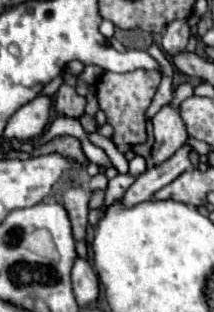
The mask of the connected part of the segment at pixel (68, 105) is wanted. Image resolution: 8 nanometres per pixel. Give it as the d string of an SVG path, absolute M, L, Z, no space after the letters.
M62 84L60 90L56 92L54 108L58 110L58 114L70 116L70 118L80 118L84 114L84 106L86 106L86 98L78 96L72 86Z

